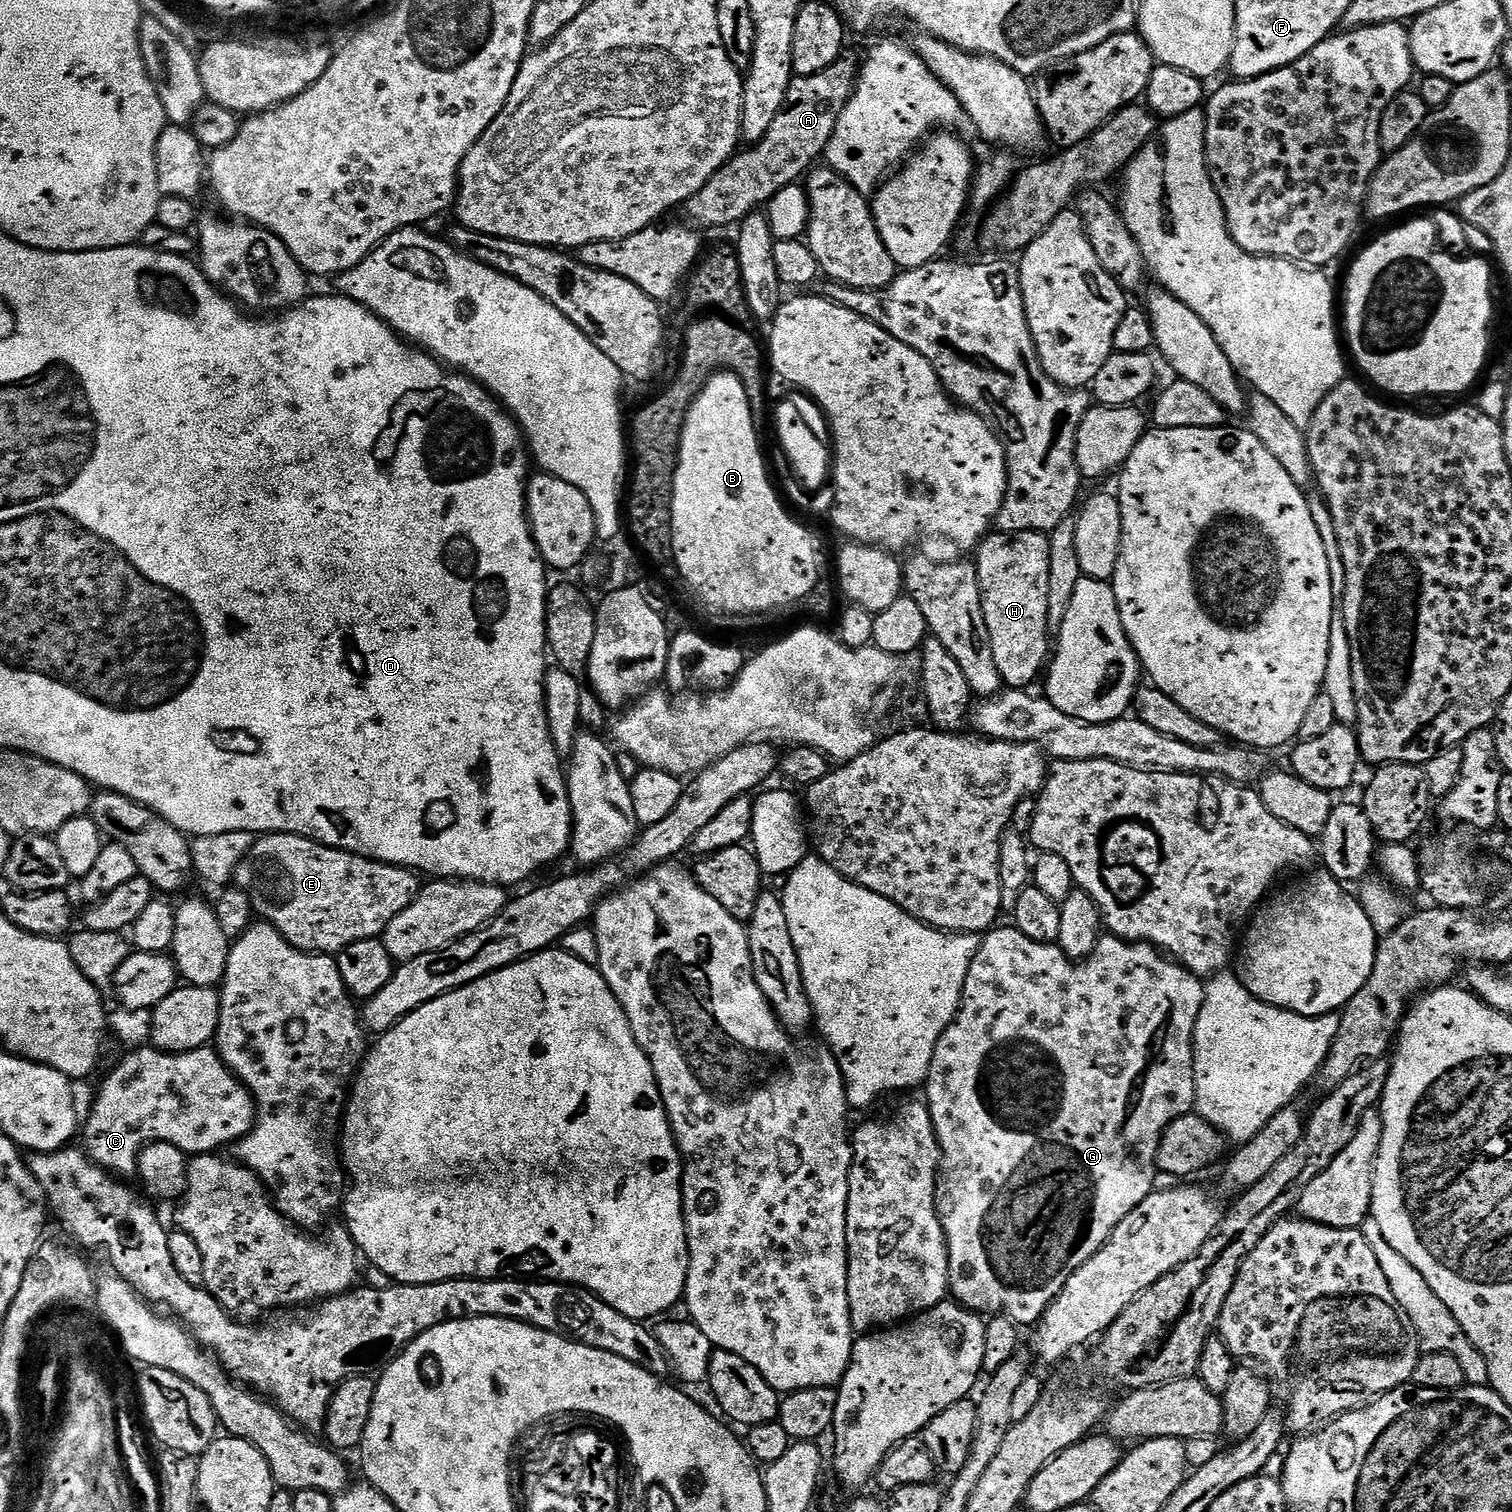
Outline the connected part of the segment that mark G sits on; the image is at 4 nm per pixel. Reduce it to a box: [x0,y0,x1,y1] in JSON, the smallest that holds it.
[926,926,1206,1326]

